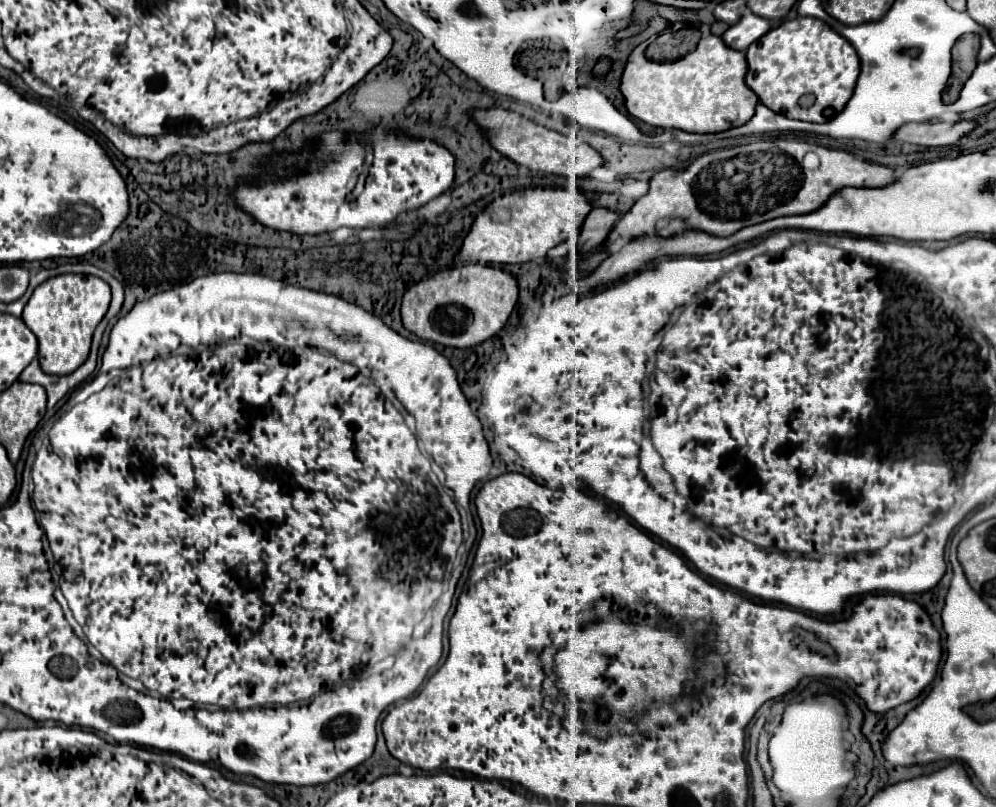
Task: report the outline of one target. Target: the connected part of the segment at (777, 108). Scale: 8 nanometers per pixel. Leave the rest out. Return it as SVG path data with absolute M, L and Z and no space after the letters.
M797 17L771 29L767 35L763 35L763 39L755 41L747 49L747 65L749 71L745 83L755 91L763 105L779 115L789 115L791 119L809 123L825 123L829 117L843 111L845 103L853 95L853 87L859 77L859 57L853 45L831 27L827 27L827 23L813 17Z

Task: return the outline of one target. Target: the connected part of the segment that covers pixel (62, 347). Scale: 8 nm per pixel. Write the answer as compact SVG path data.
M65 273L43 281L23 309L25 325L37 335L41 369L49 375L67 375L75 371L89 355L91 337L99 321L105 317L111 301L111 289L99 277Z

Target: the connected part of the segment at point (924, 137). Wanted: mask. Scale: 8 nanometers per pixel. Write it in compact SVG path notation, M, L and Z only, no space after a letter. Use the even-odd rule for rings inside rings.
M957 121L957 123L907 123L901 125L893 139L903 143L915 143L925 147L955 145L965 133L969 133L977 121Z

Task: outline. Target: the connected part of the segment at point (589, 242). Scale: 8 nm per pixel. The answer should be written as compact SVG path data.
M595 207L583 223L583 229L577 237L577 249L587 253L587 251L593 251L595 247L599 247L607 239L607 235L611 233L611 229L619 221L619 217L621 217L621 211L617 211L617 209Z

